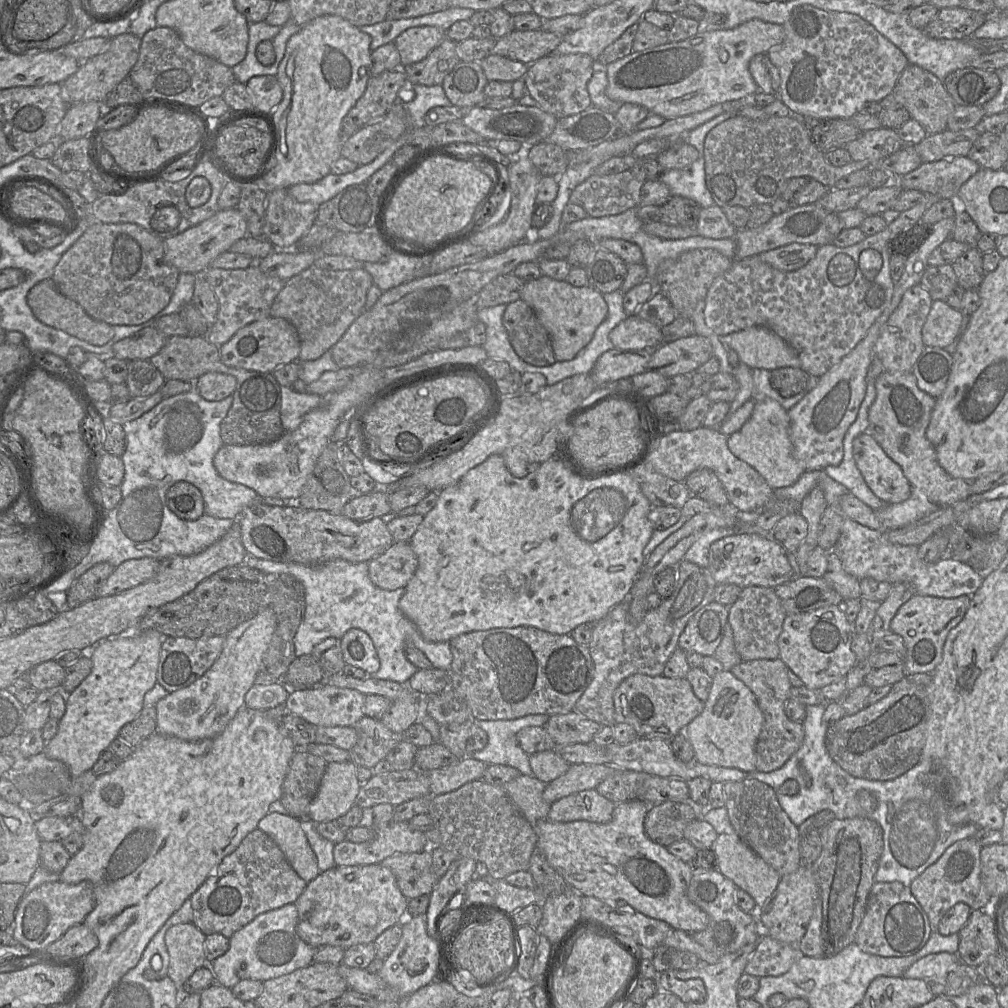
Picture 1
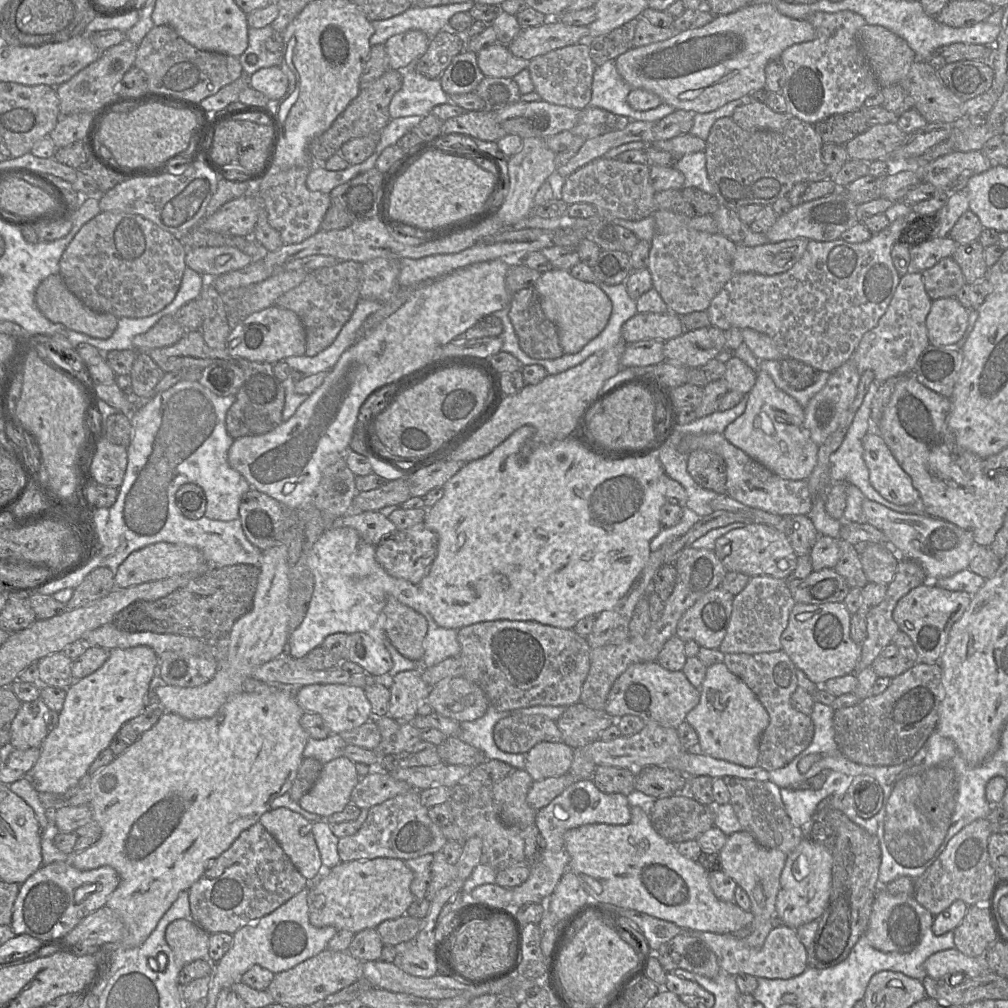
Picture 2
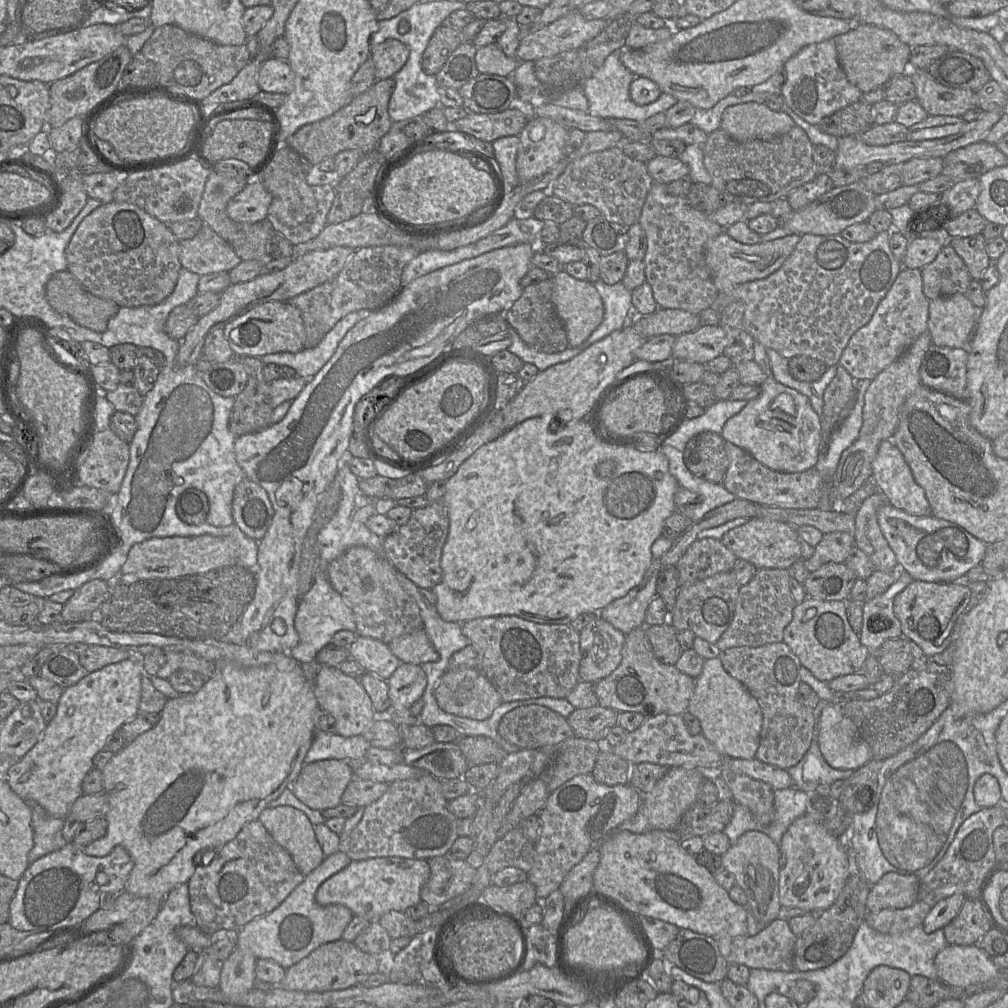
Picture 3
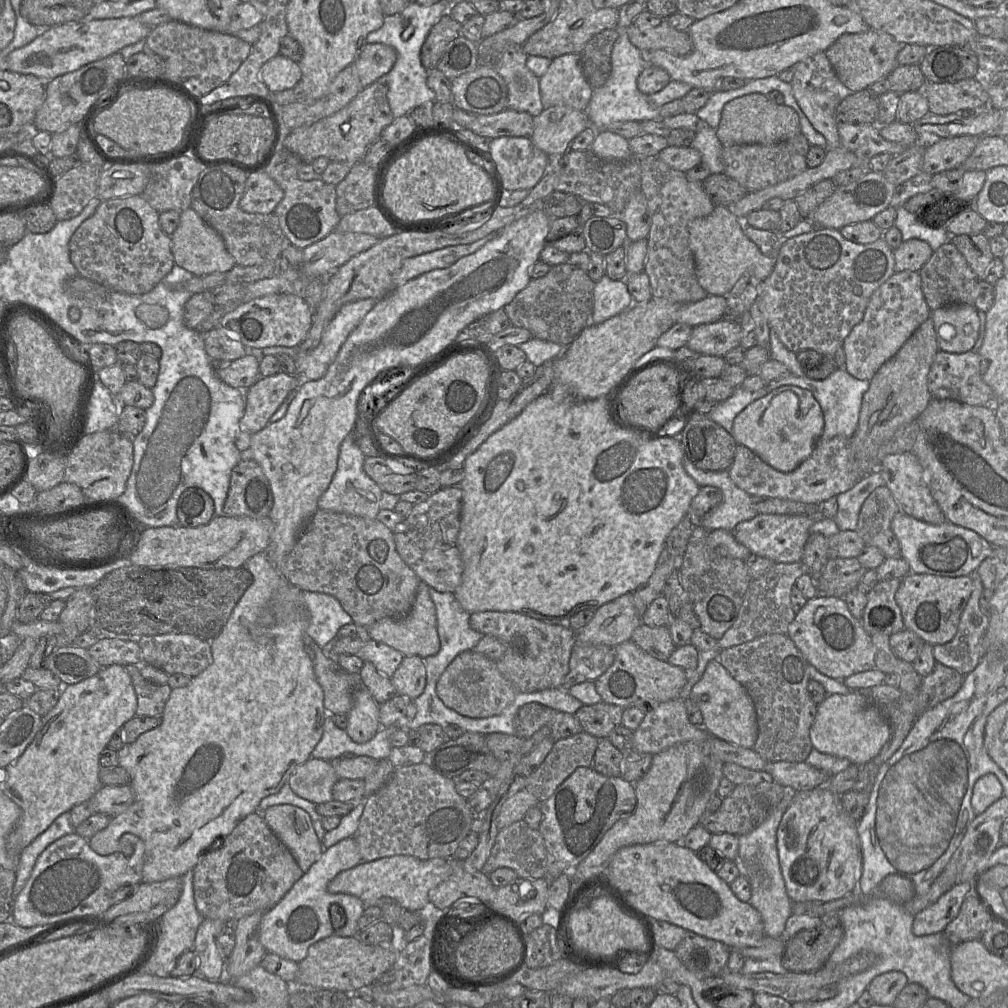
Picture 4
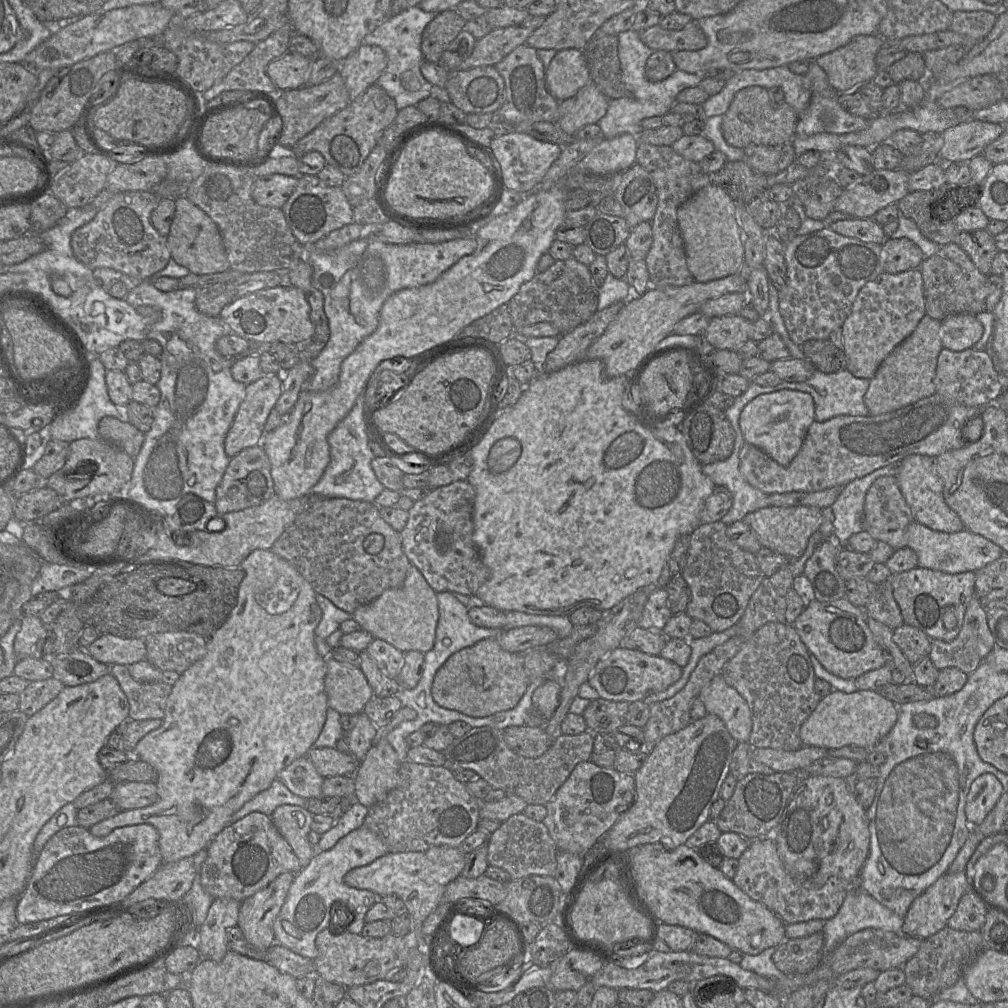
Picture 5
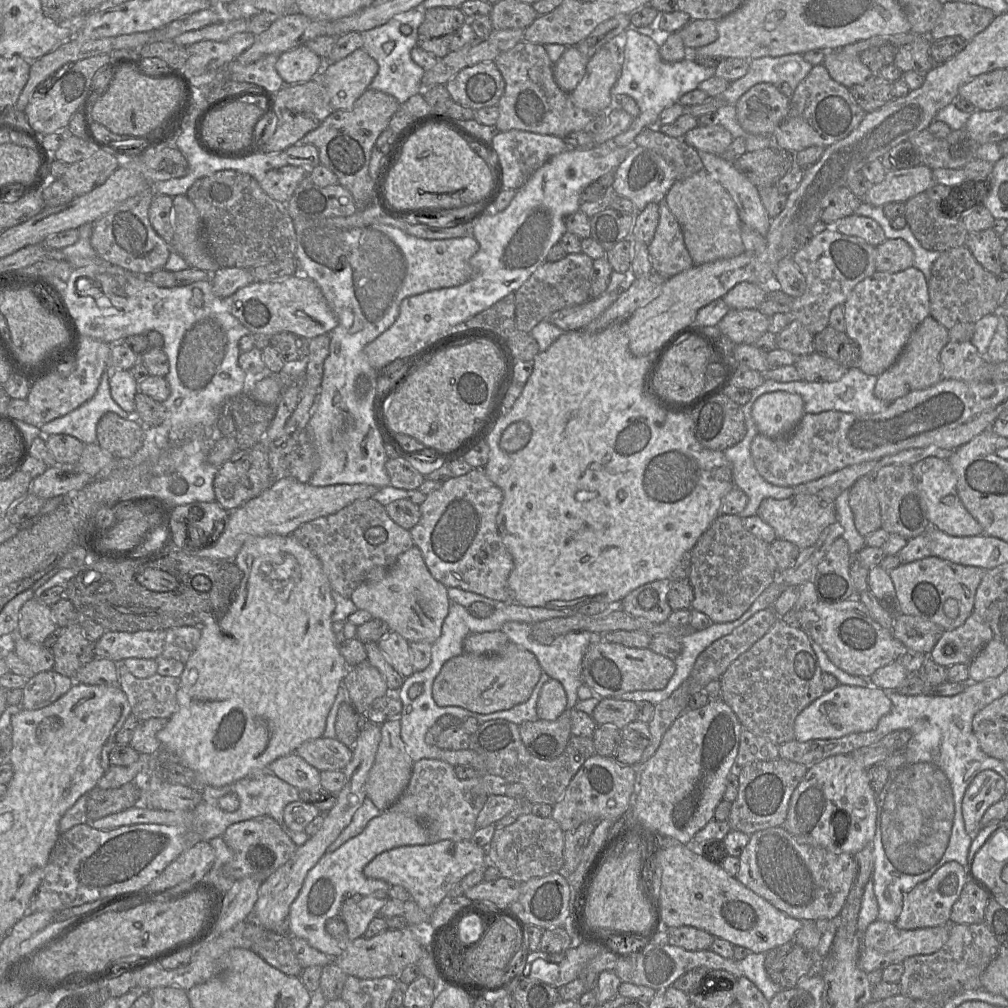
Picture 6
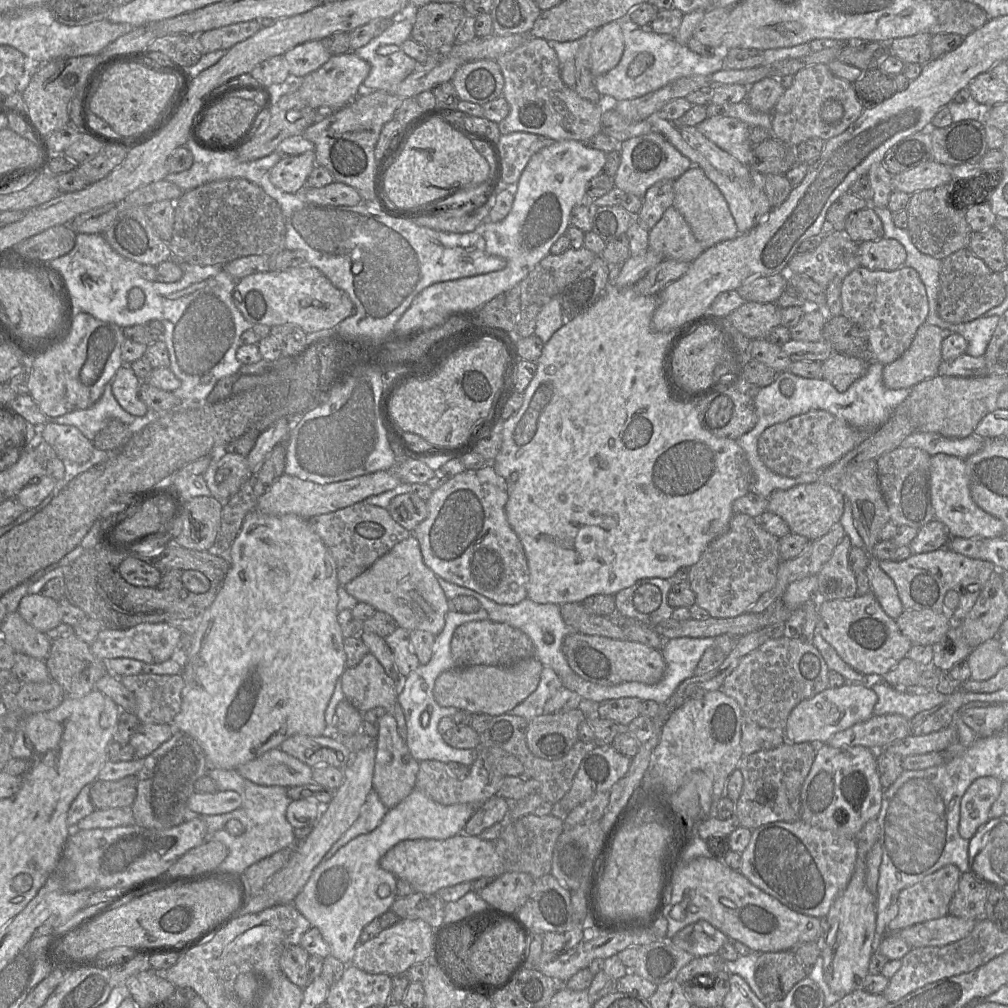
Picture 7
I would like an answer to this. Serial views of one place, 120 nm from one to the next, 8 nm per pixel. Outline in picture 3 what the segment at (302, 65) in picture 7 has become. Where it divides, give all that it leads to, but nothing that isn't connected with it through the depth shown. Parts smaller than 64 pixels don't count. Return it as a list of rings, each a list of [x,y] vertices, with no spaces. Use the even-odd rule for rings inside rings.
[[[270,57],[261,66],[257,82],[262,91],[288,95],[294,88],[294,73],[287,60]]]

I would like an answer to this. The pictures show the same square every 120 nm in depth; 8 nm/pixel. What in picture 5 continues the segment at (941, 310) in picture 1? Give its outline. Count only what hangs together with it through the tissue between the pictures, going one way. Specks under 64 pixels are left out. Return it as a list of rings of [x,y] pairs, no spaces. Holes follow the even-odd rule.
[[[955,314],[941,322],[940,337],[943,348],[960,352],[970,349],[983,334],[983,327],[972,314]]]

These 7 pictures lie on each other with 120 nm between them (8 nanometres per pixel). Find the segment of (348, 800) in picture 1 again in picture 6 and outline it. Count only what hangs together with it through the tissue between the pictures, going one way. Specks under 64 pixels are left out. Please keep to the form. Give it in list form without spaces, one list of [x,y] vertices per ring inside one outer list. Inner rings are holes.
[[[291,753],[271,762],[267,771],[298,790],[321,787],[320,771],[296,753]]]

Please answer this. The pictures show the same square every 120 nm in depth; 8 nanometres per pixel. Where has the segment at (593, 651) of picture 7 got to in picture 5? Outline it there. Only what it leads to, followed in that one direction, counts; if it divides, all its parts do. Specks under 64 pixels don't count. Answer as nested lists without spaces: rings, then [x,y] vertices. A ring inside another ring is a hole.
[[[618,647],[602,658],[588,679],[589,685],[599,694],[599,698],[615,702],[643,701],[647,696],[666,690],[680,679],[682,668],[676,663],[659,656],[638,650]]]

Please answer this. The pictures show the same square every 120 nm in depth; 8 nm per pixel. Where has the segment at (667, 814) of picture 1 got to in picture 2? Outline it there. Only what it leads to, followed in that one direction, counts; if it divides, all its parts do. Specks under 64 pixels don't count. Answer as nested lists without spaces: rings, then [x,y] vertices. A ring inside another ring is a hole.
[[[687,792],[662,797],[649,813],[655,831],[674,844],[697,838],[714,827],[714,805],[703,805]]]

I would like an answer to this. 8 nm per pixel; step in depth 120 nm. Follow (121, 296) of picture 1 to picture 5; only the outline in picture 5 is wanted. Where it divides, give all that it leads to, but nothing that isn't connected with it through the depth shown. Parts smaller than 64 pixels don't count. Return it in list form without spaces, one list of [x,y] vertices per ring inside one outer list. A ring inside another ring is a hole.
[[[154,191],[115,193],[89,223],[73,232],[74,256],[91,270],[110,268],[139,280],[147,280],[161,271],[171,259],[171,253],[167,237],[160,235],[151,222],[151,213],[158,201]]]

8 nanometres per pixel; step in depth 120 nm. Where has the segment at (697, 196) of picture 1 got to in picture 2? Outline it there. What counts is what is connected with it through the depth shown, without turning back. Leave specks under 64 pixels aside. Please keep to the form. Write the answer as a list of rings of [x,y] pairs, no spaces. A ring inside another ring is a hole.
[[[704,151],[680,157],[676,160],[674,167],[684,175],[684,187],[695,187],[706,193],[714,194],[713,186],[708,179]]]

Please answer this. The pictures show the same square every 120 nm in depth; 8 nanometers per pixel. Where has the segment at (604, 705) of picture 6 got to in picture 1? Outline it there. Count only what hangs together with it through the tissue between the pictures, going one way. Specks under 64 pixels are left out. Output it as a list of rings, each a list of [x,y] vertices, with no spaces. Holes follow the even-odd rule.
[[[572,710],[566,714],[550,716],[543,727],[547,730],[556,746],[565,746],[567,744],[592,742],[602,725]]]

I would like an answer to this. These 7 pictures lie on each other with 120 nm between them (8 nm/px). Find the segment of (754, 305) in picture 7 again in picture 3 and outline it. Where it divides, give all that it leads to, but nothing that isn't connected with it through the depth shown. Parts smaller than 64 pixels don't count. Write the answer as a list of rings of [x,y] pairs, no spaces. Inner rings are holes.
[[[700,325],[694,331],[676,336],[672,356],[706,364],[722,355],[727,345],[729,338],[720,325]]]

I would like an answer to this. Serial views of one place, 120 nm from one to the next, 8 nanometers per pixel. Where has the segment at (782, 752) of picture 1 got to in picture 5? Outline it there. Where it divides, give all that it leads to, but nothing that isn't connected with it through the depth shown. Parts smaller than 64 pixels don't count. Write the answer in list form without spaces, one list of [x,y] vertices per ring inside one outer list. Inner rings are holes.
[[[769,622],[762,626],[725,664],[722,676],[725,682],[735,688],[749,705],[752,713],[752,731],[749,743],[752,746],[787,751],[796,751],[803,747],[800,738],[801,725],[822,698],[815,691],[816,675],[810,659],[810,652],[792,625],[786,622]]]

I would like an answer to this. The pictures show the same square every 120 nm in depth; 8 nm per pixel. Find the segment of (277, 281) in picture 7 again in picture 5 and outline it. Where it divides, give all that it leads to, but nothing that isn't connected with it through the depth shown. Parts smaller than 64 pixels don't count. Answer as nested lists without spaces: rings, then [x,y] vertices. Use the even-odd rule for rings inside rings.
[[[288,283],[238,297],[222,309],[219,317],[230,328],[230,333],[248,341],[307,342],[314,334],[310,305],[304,292]]]

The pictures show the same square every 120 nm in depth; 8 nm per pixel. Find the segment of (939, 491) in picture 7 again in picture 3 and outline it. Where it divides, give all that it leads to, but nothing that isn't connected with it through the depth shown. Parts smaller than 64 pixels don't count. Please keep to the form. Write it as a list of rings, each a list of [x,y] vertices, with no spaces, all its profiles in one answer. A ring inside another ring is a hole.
[[[883,440],[872,463],[872,477],[878,491],[882,492],[893,507],[916,516],[931,515],[931,507],[924,489],[914,480],[912,471],[903,454],[892,440]]]

